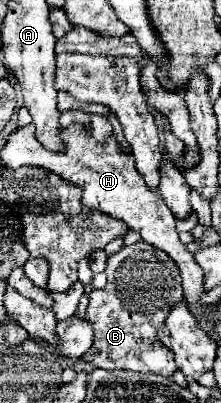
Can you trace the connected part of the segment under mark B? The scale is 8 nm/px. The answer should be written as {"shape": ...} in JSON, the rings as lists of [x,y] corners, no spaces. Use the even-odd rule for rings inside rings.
{"shape":[[[136,242],[124,246],[106,262],[108,284],[102,290],[90,292],[90,304],[86,308],[86,320],[94,326],[94,344],[84,354],[84,360],[104,370],[134,370],[154,372],[172,378],[176,372],[174,356],[156,340],[156,332],[170,308],[184,300],[178,266],[162,250]]]}

